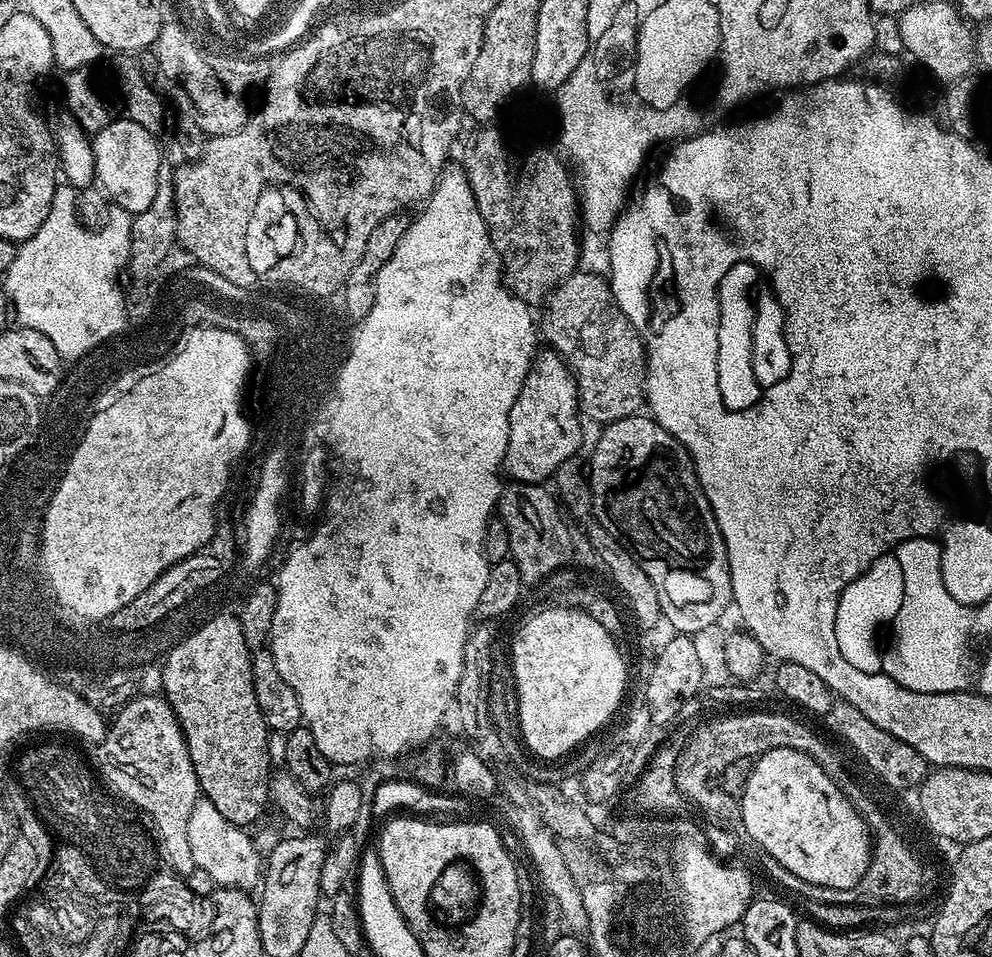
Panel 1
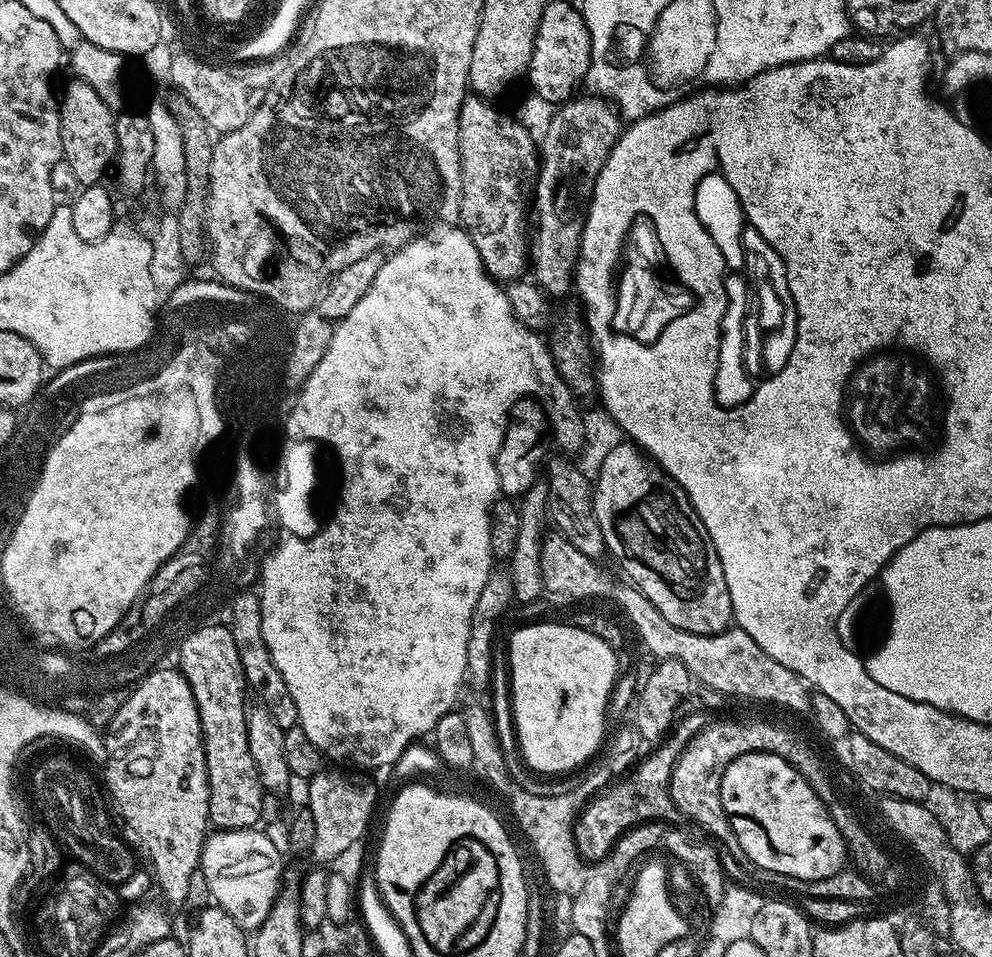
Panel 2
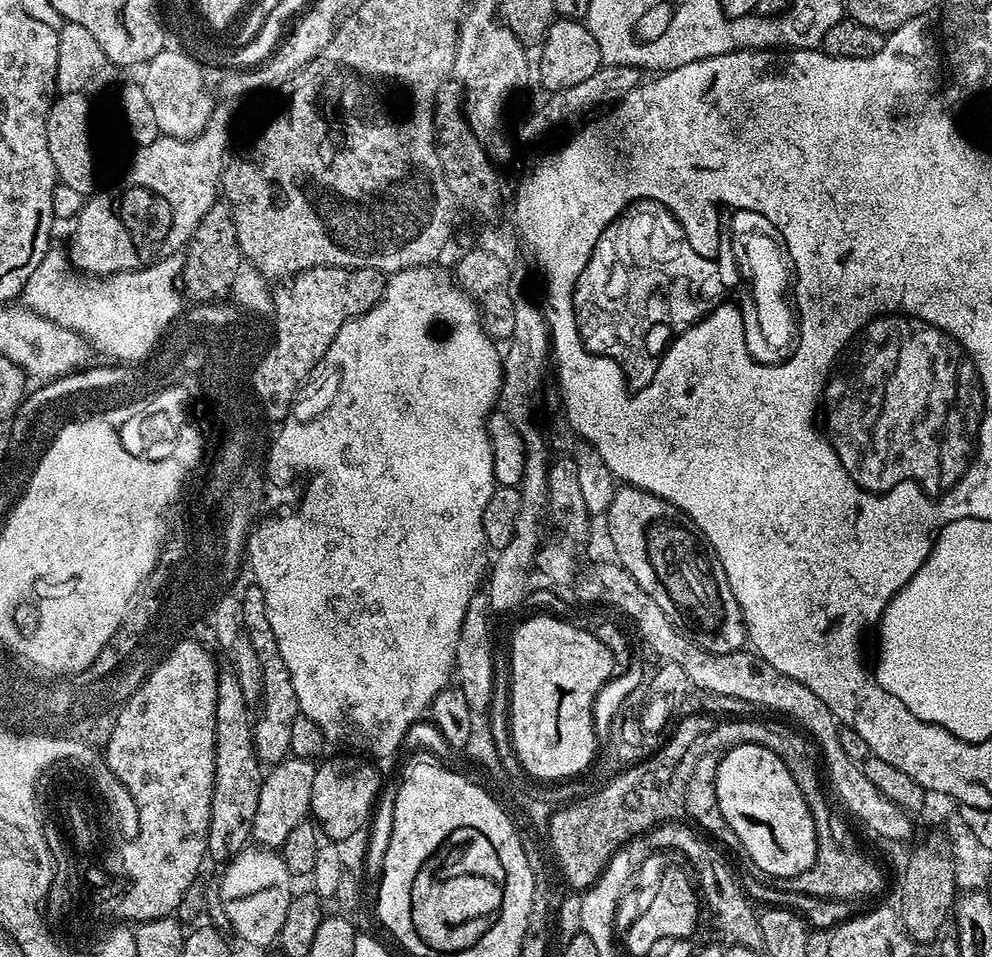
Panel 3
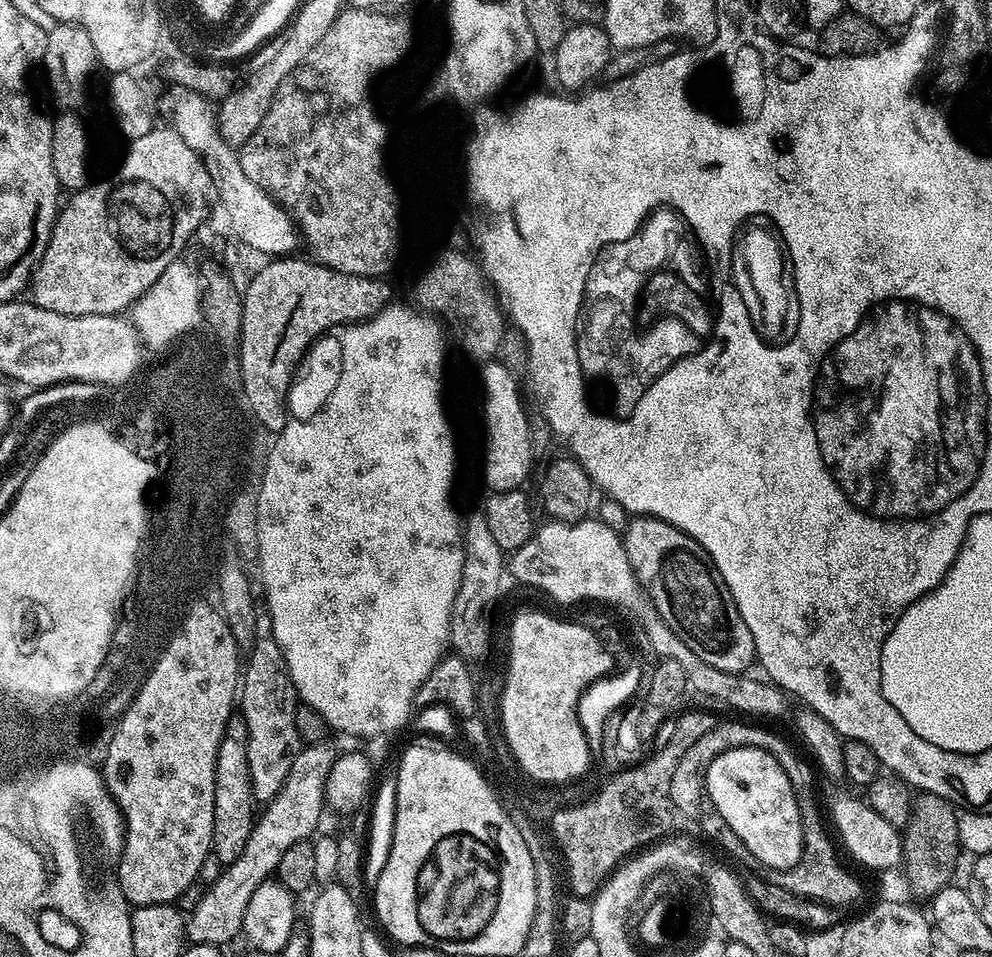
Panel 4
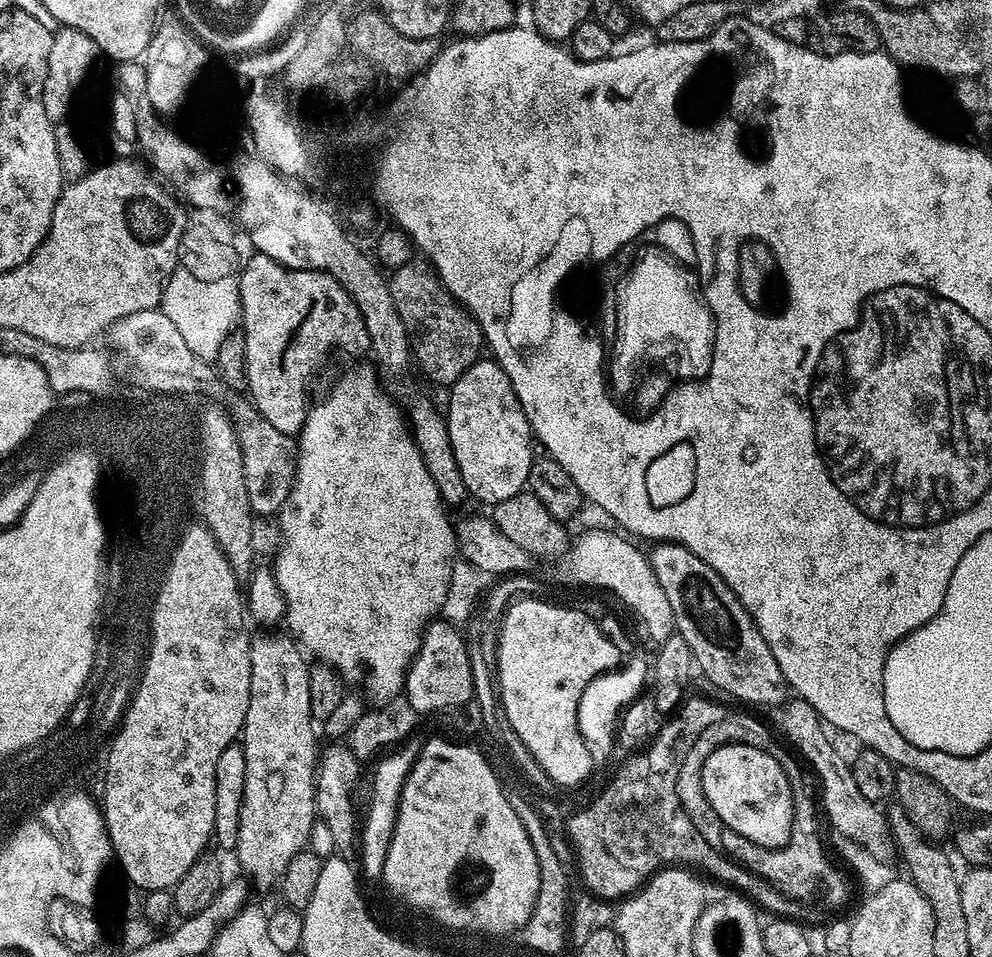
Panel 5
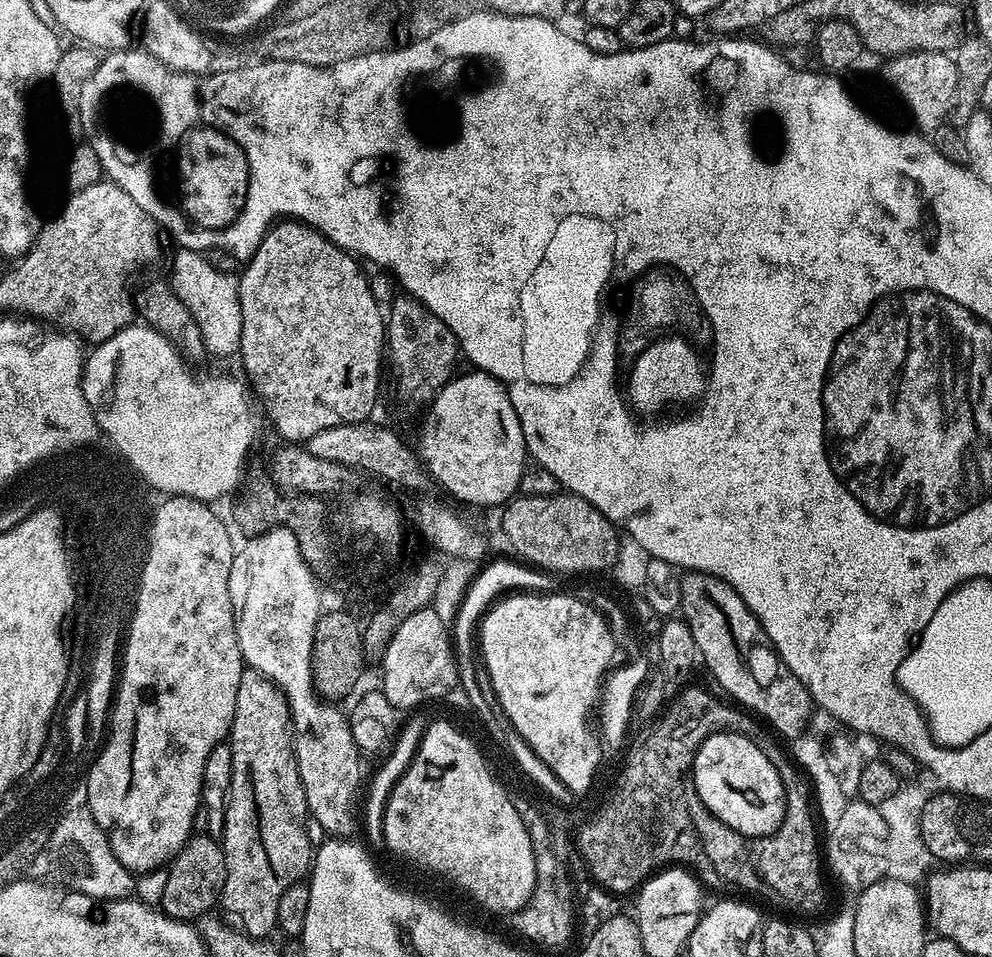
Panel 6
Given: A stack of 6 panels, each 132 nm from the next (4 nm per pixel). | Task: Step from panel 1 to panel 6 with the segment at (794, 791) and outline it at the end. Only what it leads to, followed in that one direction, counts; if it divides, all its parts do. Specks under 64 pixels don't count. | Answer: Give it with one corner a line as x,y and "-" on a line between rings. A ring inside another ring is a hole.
720,731
708,736
696,751
690,769
691,787
702,798
704,807
714,813
726,826
744,836
768,836
779,830
784,820
784,788
776,765
755,745
751,737
732,731

